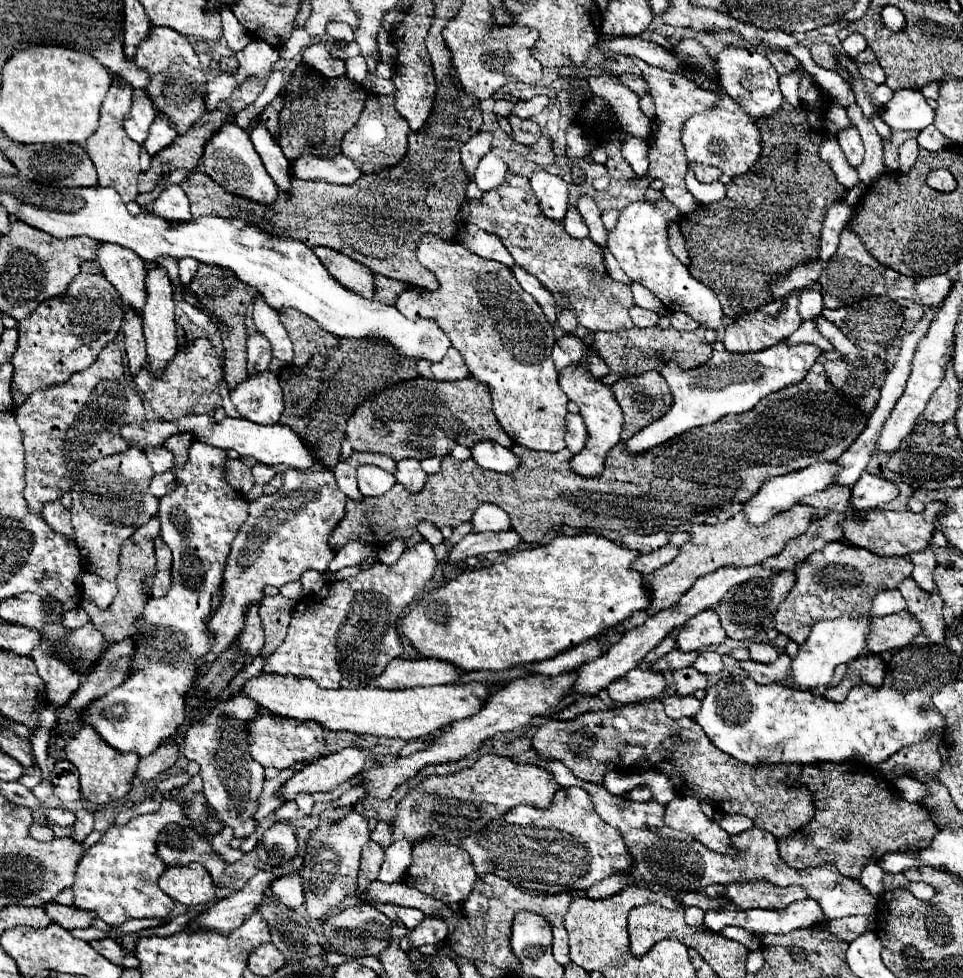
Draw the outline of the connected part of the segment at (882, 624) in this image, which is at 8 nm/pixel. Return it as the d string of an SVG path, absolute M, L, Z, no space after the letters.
M906 611L886 617L876 617L866 637L866 651L878 655L884 651L902 649L912 643L916 631L920 631L920 627L916 627L916 621Z

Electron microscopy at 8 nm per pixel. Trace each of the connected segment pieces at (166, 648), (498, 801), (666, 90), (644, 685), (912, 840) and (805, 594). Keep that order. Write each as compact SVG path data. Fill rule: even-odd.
M194 441L184 467L174 469L176 489L160 499L156 515L162 527L160 537L174 555L172 587L166 597L152 597L146 603L136 631L140 643L136 643L132 677L108 695L92 701L80 717L82 727L92 725L104 743L120 753L136 751L140 757L146 757L176 733L184 721L184 693L192 687L194 663L214 643L208 631L210 599L222 585L230 543L248 515L248 503L242 501L242 493L222 473L226 459L226 450Z
M482 755L470 769L462 769L458 773L450 773L444 777L436 775L422 779L418 787L398 803L398 815L394 823L378 823L376 831L372 833L372 839L380 843L382 849L386 849L396 839L408 839L410 843L416 843L428 833L444 835L446 839L466 837L470 833L480 831L494 817L504 817L518 805L548 809L558 789L560 785L544 767L516 763L514 759L500 755ZM468 803L472 803L474 807L466 807Z
M638 58L633 60L642 71L644 81L648 83L650 95L656 103L656 117L658 117L658 135L656 135L656 141L650 143L648 177L662 179L664 181L662 193L680 209L682 215L688 215L698 207L698 201L690 195L690 191L684 185L684 175L688 171L688 159L686 159L686 153L682 149L680 127L682 127L684 119L692 117L694 113L708 111L708 107L712 107L712 103L716 103L716 99L720 99L720 95L712 95L710 91L700 89L694 81L690 81L684 76L652 67Z
M636 667L622 675L620 679L612 681L606 689L614 703L628 705L628 703L640 703L658 697L666 687L666 679L662 673L656 673L652 669Z
M854 761L844 763L816 763L816 765L804 765L800 771L800 783L812 793L814 801L814 817L806 827L778 839L780 857L794 869L806 869L806 867L822 867L822 865L834 865L842 875L850 879L858 879L862 869L868 863L878 863L886 853L890 851L904 851L910 849L924 849L928 847L932 835L936 835L938 827L932 821L926 807L918 803L908 803L902 799L902 795L894 789L894 783L876 777L868 769L860 769ZM840 835L848 835L848 839L840 839Z
M840 541L830 543L824 551L816 551L816 555L810 555L804 563L800 563L800 567L796 567L796 585L776 607L776 629L800 645L808 639L814 623L844 615L844 603L846 617L870 615L874 595L886 589L896 589L902 579L910 577L910 573L912 563L904 557L878 557Z

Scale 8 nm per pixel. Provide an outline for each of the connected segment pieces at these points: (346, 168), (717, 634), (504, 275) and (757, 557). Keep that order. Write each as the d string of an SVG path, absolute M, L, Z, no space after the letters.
M304 155L290 167L296 179L324 179L328 183L354 183L362 171L346 155L334 159L318 159L314 155Z
M706 609L694 615L680 631L676 643L680 651L702 651L712 645L720 645L726 639L714 609Z
M424 235L418 261L432 269L440 281L438 291L408 287L396 301L404 317L432 319L460 351L472 379L484 383L492 397L492 411L514 443L536 451L562 451L566 447L568 397L558 385L552 361L554 333L538 301L514 279L512 271L496 261L482 259L460 243Z
M798 503L784 513L772 515L764 525L750 525L744 519L744 513L736 513L726 523L692 525L690 541L678 549L678 555L668 565L660 567L648 577L646 587L650 593L650 605L646 613L656 613L674 605L694 585L696 579L708 573L714 573L716 569L722 569L728 565L736 565L736 567L756 565L756 563L762 563L766 557L778 555L790 539L802 535L808 529L810 519L812 519L812 511L808 511L808 507L800 507Z

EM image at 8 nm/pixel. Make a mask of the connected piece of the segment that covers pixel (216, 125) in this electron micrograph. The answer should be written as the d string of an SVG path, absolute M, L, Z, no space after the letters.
M222 109L208 111L208 115L204 115L204 119L200 119L200 123L196 123L196 127L192 127L192 131L188 131L188 135L182 135L182 137L178 135L172 145L162 149L152 159L150 171L146 171L138 177L138 191L140 193L152 191L156 187L160 175L168 169L168 165L170 165L170 171L196 169L204 155L206 143L226 121L230 121L230 111L222 111Z

